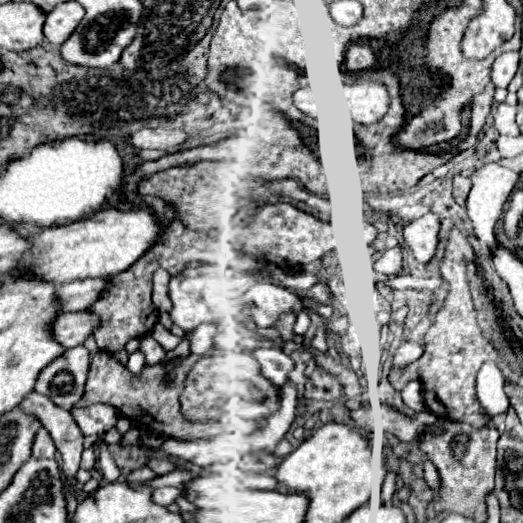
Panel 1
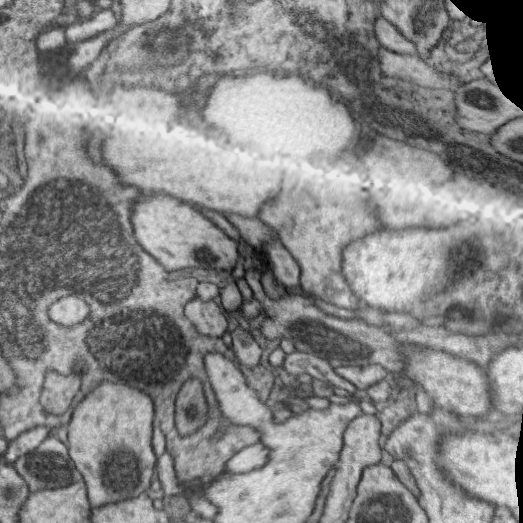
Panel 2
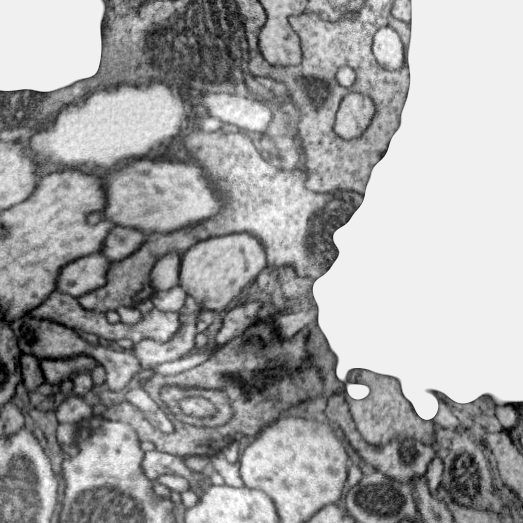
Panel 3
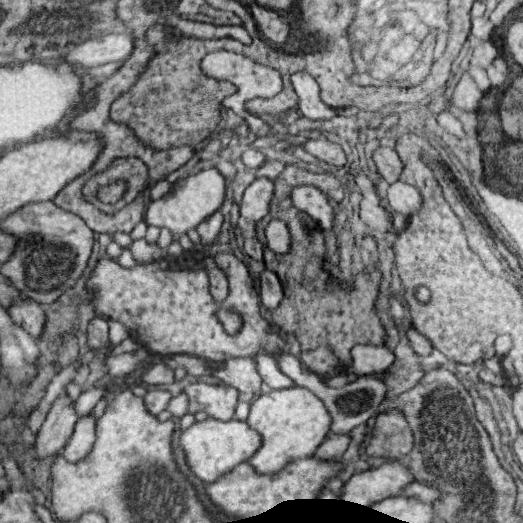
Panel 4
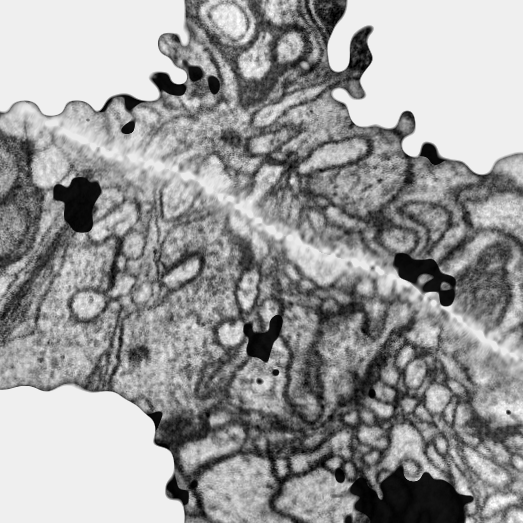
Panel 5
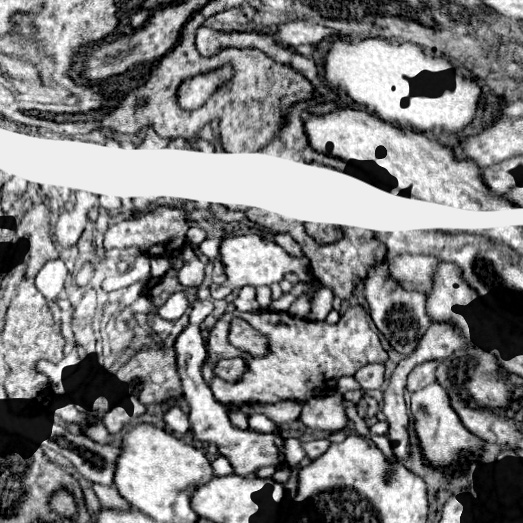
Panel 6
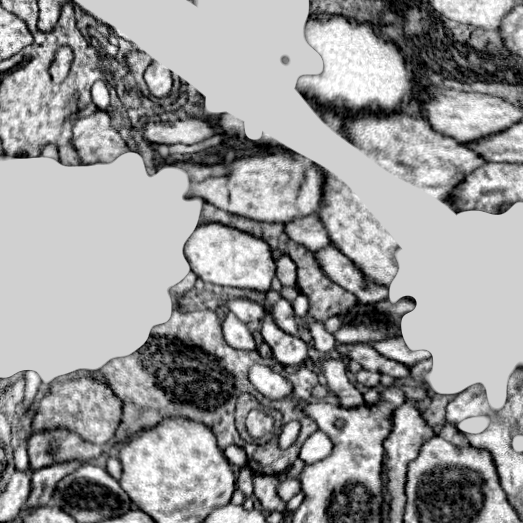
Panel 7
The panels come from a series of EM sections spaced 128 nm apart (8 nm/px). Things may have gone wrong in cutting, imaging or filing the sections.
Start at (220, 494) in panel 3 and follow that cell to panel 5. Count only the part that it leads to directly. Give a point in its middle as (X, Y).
(325, 500)

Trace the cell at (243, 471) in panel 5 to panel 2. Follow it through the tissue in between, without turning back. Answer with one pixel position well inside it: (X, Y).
(109, 439)

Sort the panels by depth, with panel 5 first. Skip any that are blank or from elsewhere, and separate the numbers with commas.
5, 4, 6, 1, 3, 7, 2

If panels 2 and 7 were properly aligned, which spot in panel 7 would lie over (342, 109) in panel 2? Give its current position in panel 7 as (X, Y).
(369, 42)

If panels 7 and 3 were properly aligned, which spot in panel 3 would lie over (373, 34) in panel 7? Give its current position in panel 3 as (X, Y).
(115, 94)

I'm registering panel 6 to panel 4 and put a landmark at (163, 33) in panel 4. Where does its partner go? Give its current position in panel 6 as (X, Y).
(281, 25)

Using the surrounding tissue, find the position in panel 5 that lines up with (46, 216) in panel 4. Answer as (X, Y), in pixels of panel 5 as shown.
(474, 258)

